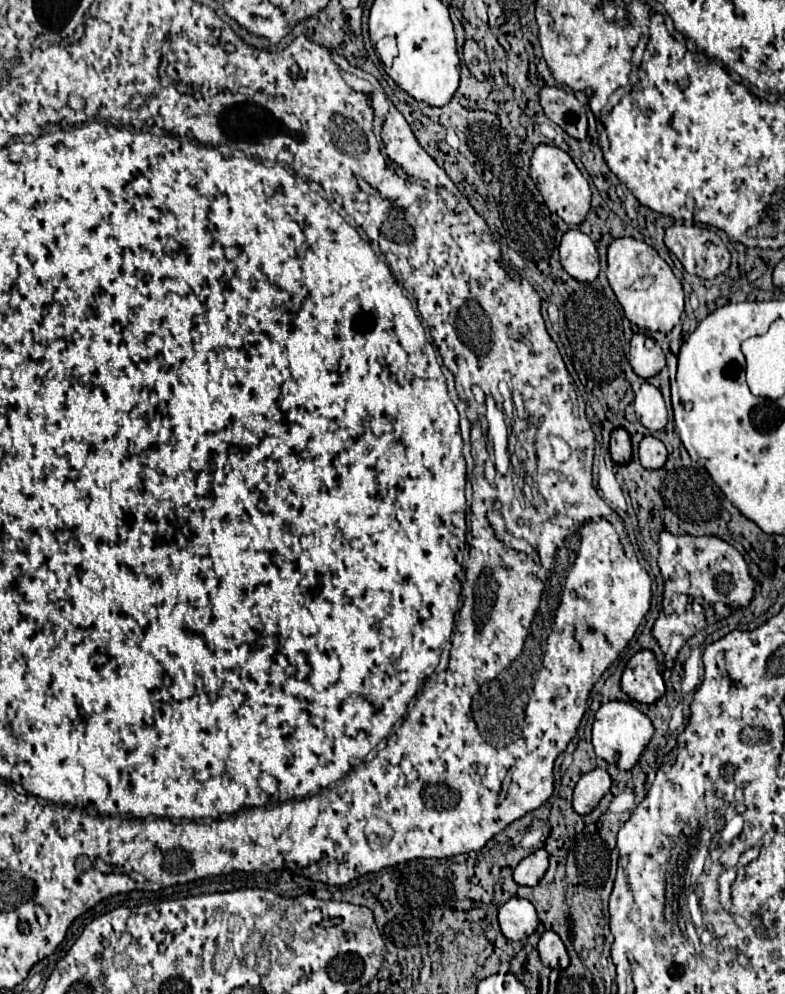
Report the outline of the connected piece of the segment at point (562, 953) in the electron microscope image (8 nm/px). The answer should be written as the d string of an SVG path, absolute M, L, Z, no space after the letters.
M547 930L539 940L539 956L545 966L549 968L567 968L569 966L569 954L563 944L563 940L553 932Z

